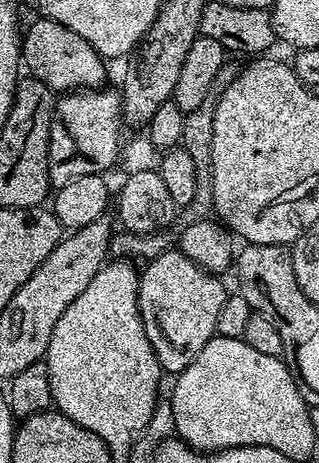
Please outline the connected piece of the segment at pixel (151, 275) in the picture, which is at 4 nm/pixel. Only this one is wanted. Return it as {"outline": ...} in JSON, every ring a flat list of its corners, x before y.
{"outline":[[179,249,163,251,158,258,147,260,145,267,148,268,143,268,139,272,142,324,145,326,150,345,156,351,161,368,165,372,182,372,195,361,200,350,216,335,218,313,222,313,222,305,227,301,230,294,229,288,224,288,223,278,204,271]]}

